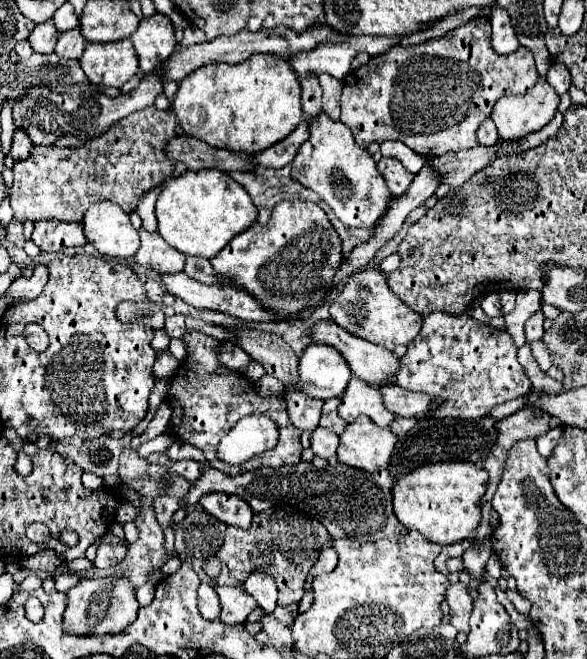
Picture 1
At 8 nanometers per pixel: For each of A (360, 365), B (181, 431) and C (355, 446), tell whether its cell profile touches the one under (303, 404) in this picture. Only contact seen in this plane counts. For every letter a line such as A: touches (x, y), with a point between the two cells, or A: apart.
A: apart
B: touches (288, 415)
C: apart

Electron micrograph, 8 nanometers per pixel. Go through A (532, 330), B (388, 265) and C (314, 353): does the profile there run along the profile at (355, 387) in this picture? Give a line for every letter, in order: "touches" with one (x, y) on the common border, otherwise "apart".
A: apart
B: apart
C: touches (346, 386)

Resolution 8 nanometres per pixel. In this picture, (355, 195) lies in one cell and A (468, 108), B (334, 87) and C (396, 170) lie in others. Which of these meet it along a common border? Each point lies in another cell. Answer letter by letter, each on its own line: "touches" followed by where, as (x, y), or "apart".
A: touches (351, 133)
B: touches (330, 117)
C: touches (384, 180)

